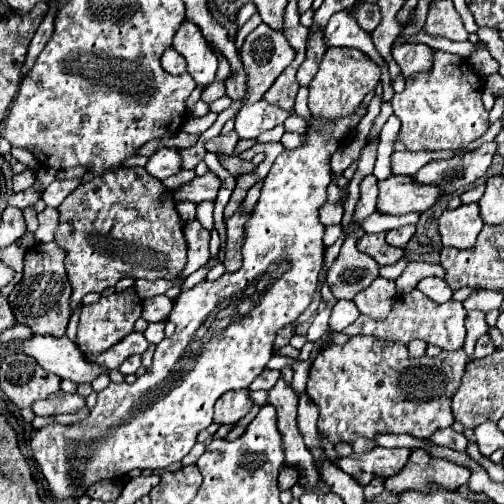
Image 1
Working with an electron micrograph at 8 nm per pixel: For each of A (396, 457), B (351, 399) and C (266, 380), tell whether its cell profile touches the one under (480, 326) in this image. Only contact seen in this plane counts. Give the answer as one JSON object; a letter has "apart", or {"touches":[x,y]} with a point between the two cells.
{"A":"apart","B":{"touches":[465,352]},"C":"apart"}

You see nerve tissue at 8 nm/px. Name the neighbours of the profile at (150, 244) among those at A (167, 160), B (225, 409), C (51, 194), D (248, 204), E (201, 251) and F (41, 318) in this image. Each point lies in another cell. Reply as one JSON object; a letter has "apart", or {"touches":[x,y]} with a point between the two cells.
{"A":{"touches":[151,174]},"B":"apart","C":{"touches":[68,195]},"D":"apart","E":{"touches":[186,249]},"F":{"touches":[66,272]}}

